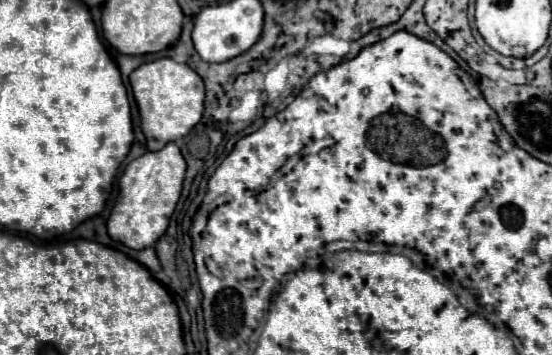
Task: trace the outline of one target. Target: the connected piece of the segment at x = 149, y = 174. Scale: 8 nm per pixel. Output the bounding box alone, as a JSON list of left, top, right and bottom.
[107,143,185,249]

